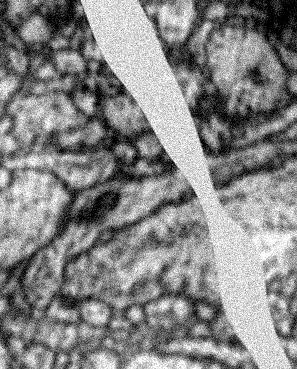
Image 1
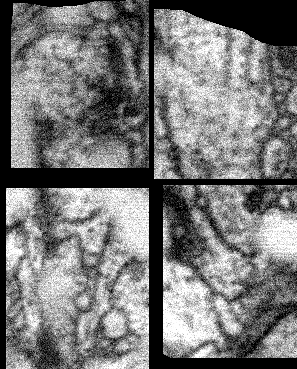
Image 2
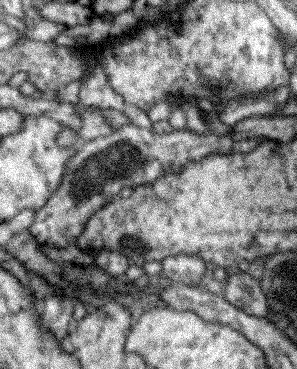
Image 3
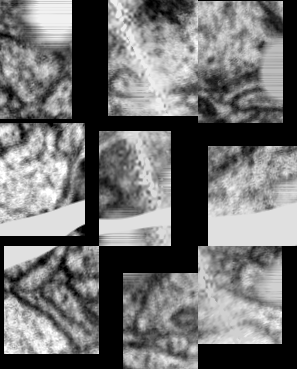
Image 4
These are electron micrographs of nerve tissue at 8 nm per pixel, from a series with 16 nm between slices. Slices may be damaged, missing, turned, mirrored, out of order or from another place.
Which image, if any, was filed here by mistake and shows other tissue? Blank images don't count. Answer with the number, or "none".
none

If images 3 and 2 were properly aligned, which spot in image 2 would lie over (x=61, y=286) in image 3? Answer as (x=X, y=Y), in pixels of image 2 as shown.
(x=290, y=275)

